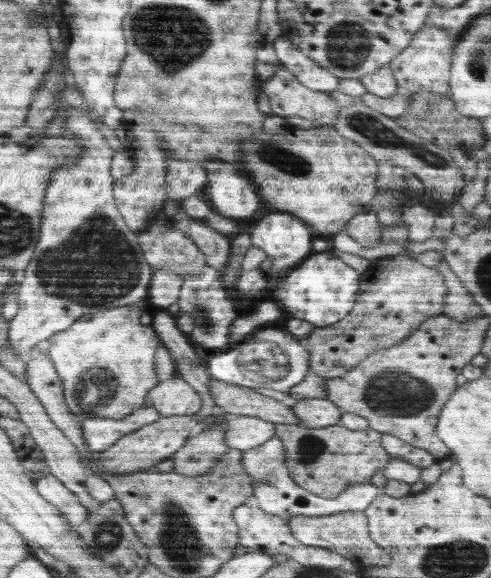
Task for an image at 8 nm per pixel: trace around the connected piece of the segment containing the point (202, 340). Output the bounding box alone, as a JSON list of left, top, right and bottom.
[178,265,237,352]

